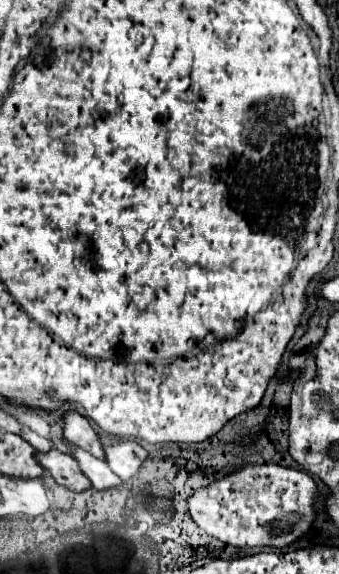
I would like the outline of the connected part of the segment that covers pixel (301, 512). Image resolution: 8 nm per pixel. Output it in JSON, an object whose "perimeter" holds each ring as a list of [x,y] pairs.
{"perimeter":[[[274,463],[266,465],[246,465],[230,475],[194,491],[188,497],[188,513],[192,521],[210,537],[220,539],[222,543],[230,543],[234,547],[276,547],[284,549],[294,543],[298,537],[308,533],[308,527],[314,523],[314,505],[316,505],[318,489],[314,479],[298,469],[280,467]]]}

